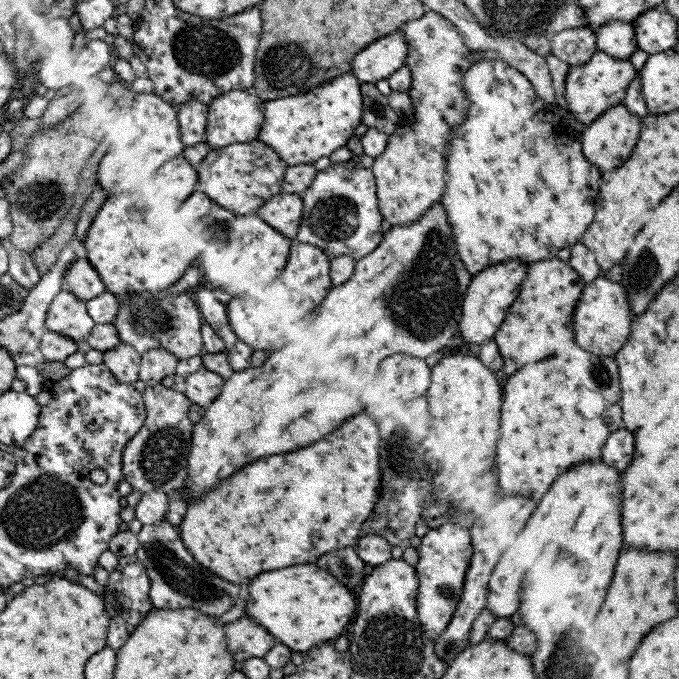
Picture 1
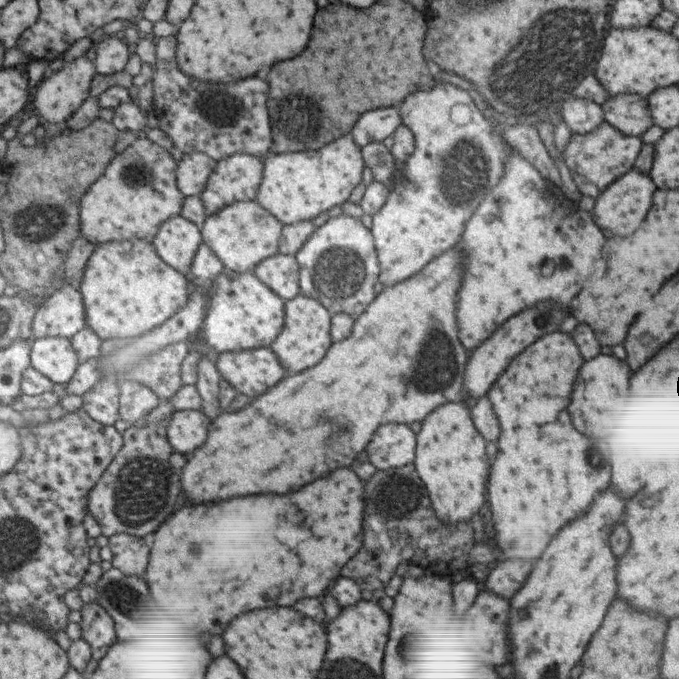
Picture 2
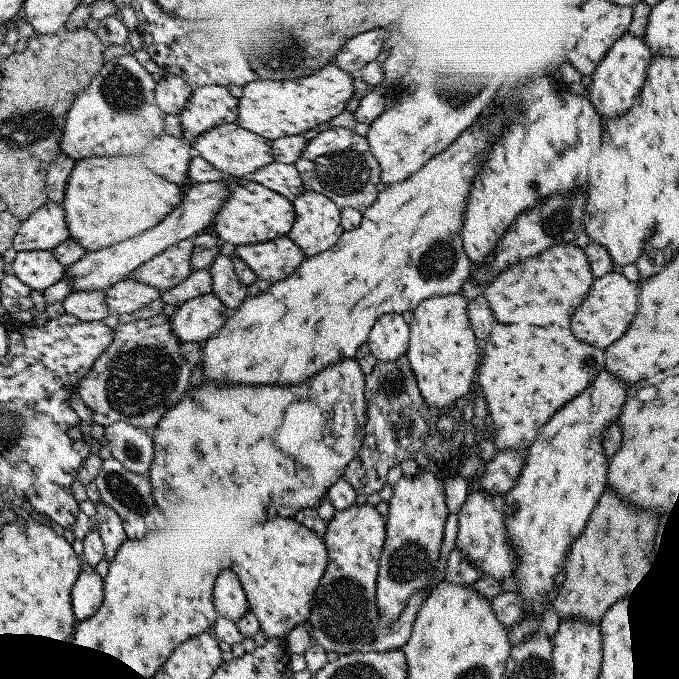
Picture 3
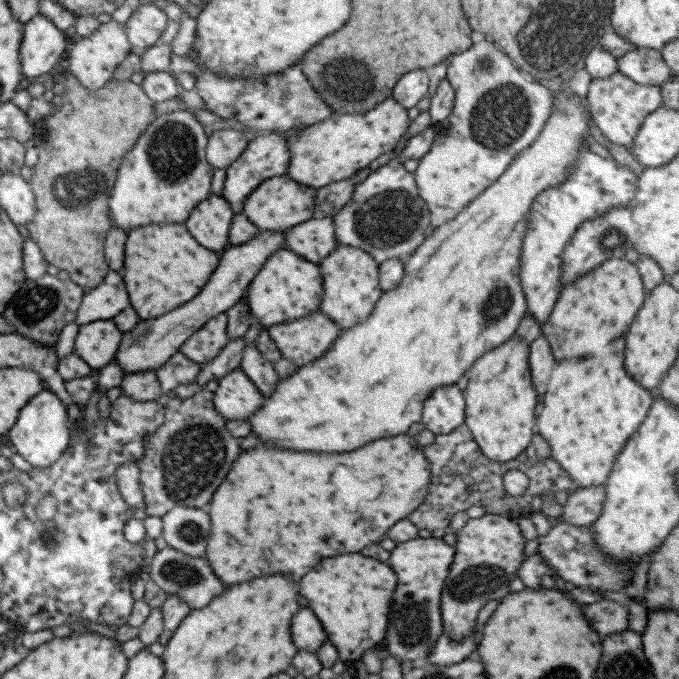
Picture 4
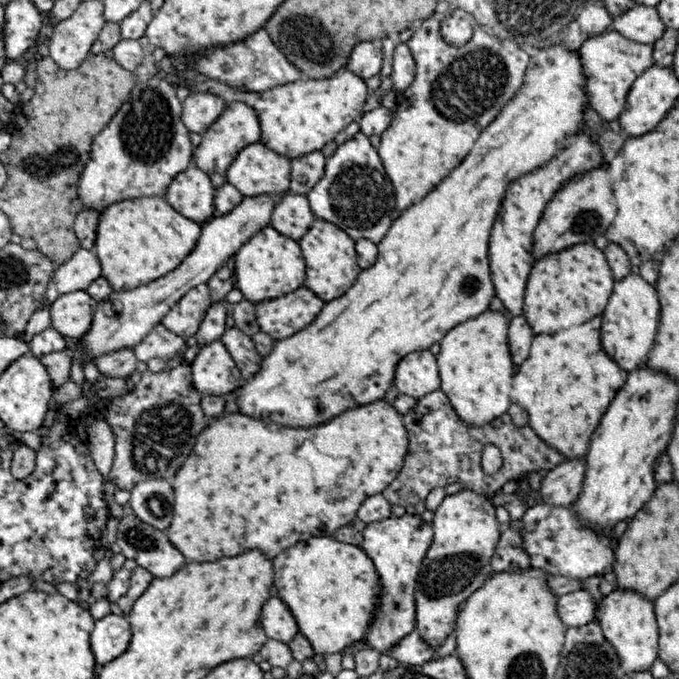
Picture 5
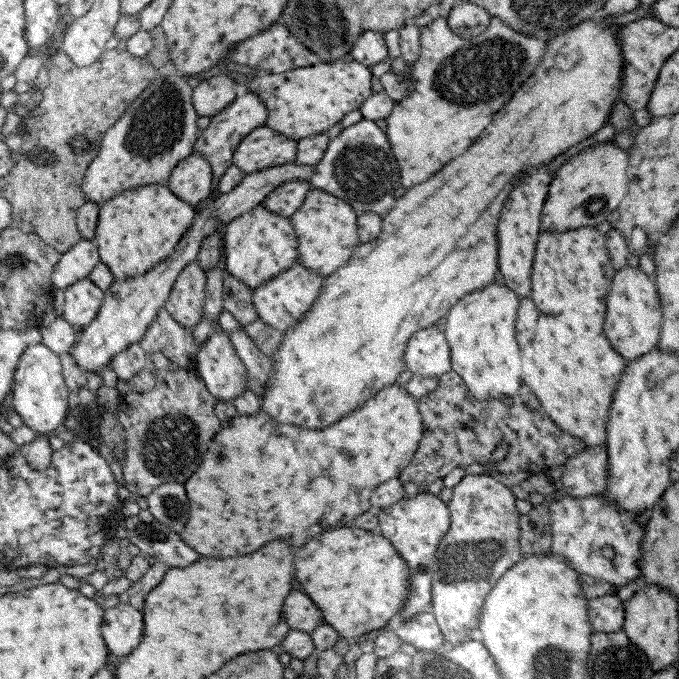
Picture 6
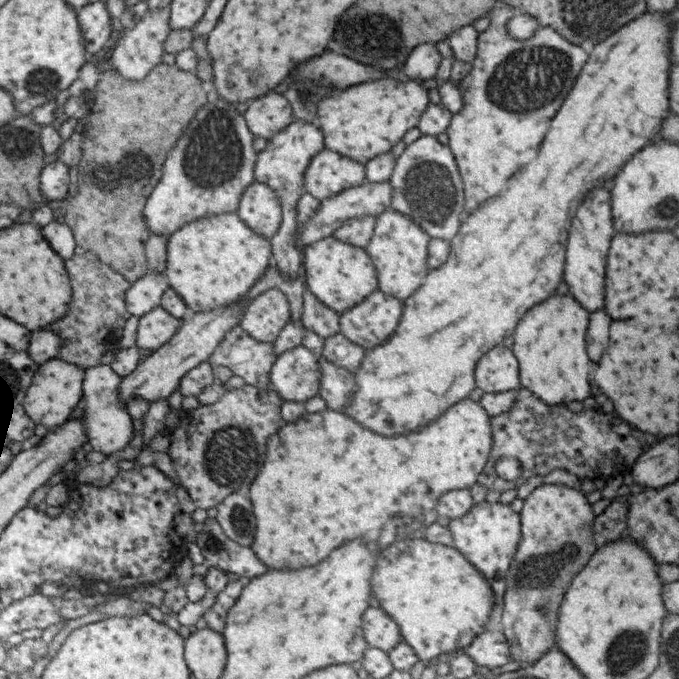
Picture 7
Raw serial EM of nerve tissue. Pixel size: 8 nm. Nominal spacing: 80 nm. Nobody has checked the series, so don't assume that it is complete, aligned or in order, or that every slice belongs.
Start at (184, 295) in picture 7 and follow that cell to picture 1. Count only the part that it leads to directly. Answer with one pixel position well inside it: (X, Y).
(135, 246)

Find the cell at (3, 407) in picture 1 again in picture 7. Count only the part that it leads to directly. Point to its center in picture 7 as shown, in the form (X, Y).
(109, 426)

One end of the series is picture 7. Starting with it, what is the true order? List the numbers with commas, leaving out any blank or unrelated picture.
7, 6, 5, 4, 3, 2, 1

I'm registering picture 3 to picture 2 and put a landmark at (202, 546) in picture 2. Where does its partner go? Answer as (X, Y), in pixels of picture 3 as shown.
(207, 444)

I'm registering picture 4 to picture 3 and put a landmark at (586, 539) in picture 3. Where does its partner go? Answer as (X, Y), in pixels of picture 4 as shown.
(668, 556)

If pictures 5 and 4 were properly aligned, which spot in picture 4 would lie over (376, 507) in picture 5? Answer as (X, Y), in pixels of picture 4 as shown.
(403, 527)

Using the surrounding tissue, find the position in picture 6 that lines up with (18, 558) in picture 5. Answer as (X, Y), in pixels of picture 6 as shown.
(30, 548)

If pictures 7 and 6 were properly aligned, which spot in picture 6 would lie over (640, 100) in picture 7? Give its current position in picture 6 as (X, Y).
(595, 96)

